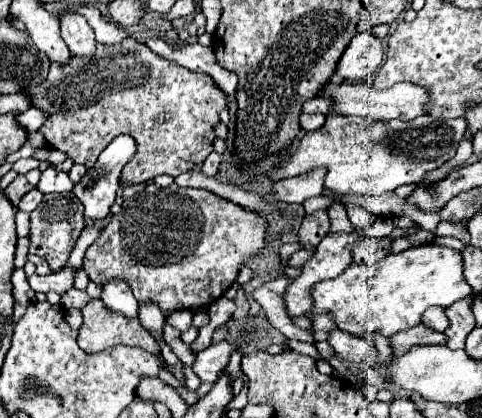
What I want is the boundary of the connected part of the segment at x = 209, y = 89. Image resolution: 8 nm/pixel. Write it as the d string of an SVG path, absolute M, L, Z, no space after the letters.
M126 38L122 44L114 46L96 44L92 58L70 56L70 64L50 64L46 80L42 84L26 86L24 94L30 98L34 108L40 108L48 114L46 122L38 128L38 132L44 134L48 148L64 152L74 160L74 164L92 168L108 142L120 134L132 136L138 144L138 152L127 163L127 185L122 187L148 182L158 174L178 176L192 170L194 164L202 164L212 152L212 126L218 122L218 112L224 110L228 102L226 94L212 84L210 76L190 72L164 58L158 58L146 44L132 38Z

